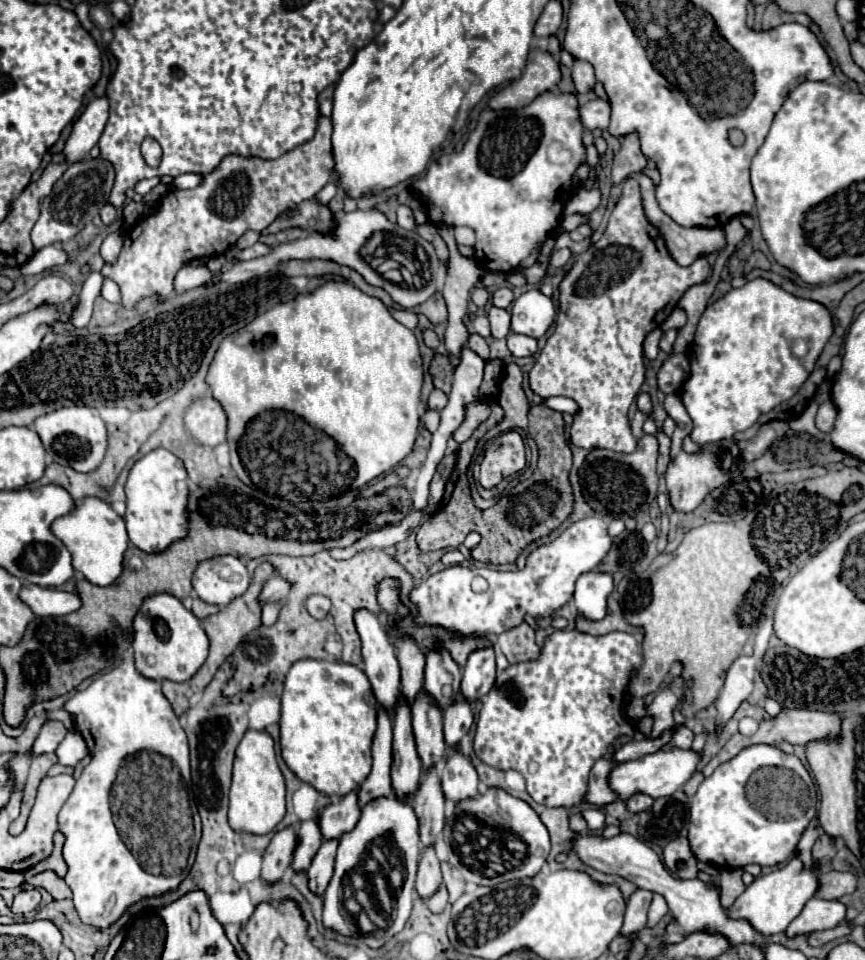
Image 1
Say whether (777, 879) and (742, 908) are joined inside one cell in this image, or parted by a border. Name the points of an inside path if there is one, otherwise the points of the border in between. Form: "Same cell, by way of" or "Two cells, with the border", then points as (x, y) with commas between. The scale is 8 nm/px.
Same cell, by way of (764, 897)

